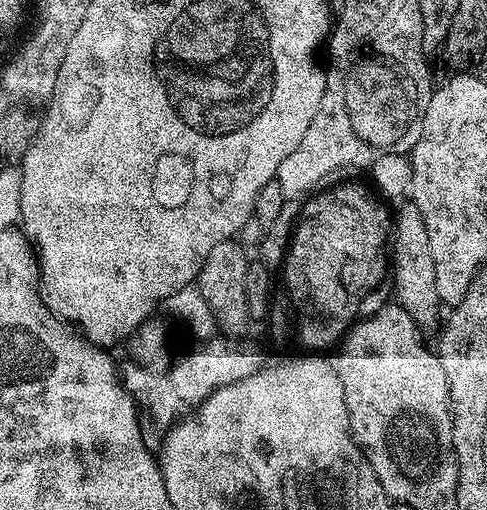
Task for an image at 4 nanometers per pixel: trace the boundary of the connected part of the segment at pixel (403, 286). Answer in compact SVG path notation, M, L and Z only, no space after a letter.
M402 203L398 209L398 214L392 217L392 249L394 245L394 261L392 257L392 277L394 273L394 289L398 292L396 297L397 304L404 307L404 311L408 311L408 315L412 315L412 319L416 323L416 327L420 331L426 329L437 330L440 325L440 317L438 321L438 309L440 310L440 302L436 295L436 266L432 264L432 250L428 244L428 227L424 227L424 215L420 215L420 207L416 207L412 203Z

